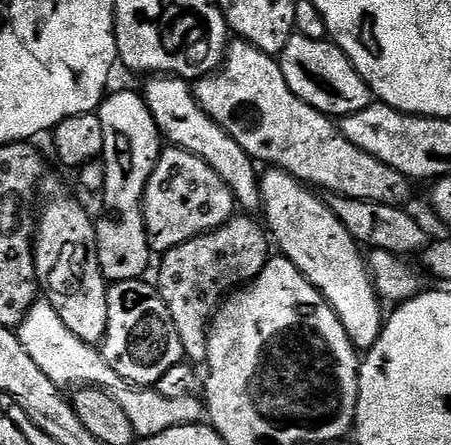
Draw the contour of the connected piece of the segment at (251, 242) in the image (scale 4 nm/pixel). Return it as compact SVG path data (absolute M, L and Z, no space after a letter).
M234 214L215 230L199 234L160 257L155 287L171 314L171 322L175 322L175 330L179 330L185 360L194 365L208 361L209 325L223 298L254 280L271 258L271 240L266 229L249 216L252 215Z

